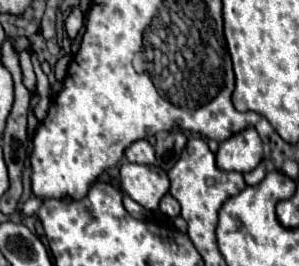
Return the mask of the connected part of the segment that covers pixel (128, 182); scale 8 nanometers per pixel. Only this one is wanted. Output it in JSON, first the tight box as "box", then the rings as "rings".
{"box":[120,161,168,211],"rings":[[[124,161],[120,167],[120,183],[128,197],[148,211],[158,211],[160,199],[168,193],[168,175],[158,165],[138,165]]]}

